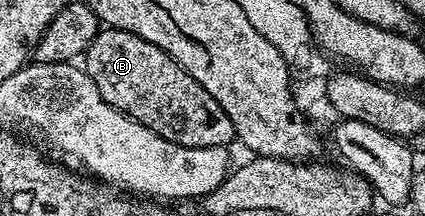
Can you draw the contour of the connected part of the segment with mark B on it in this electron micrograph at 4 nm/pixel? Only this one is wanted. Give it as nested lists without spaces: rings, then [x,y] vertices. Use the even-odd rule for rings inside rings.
[[[110,27],[100,28],[99,34],[93,39],[93,43],[87,48],[85,54],[86,73],[97,83],[97,91],[101,91],[101,99],[109,103],[114,109],[119,109],[126,117],[132,117],[134,121],[140,121],[149,131],[161,135],[174,145],[189,147],[190,149],[204,149],[205,147],[227,147],[230,141],[236,140],[235,124],[225,115],[221,103],[193,79],[177,64],[169,54],[161,51],[153,43],[141,39],[141,35],[133,35],[129,31],[112,29]]]

